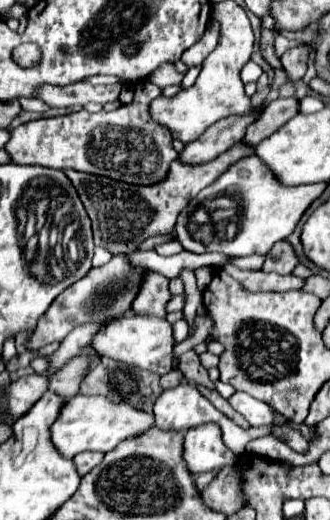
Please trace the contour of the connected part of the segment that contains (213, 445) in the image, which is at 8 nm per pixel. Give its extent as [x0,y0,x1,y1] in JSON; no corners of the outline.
[184,424,239,474]

